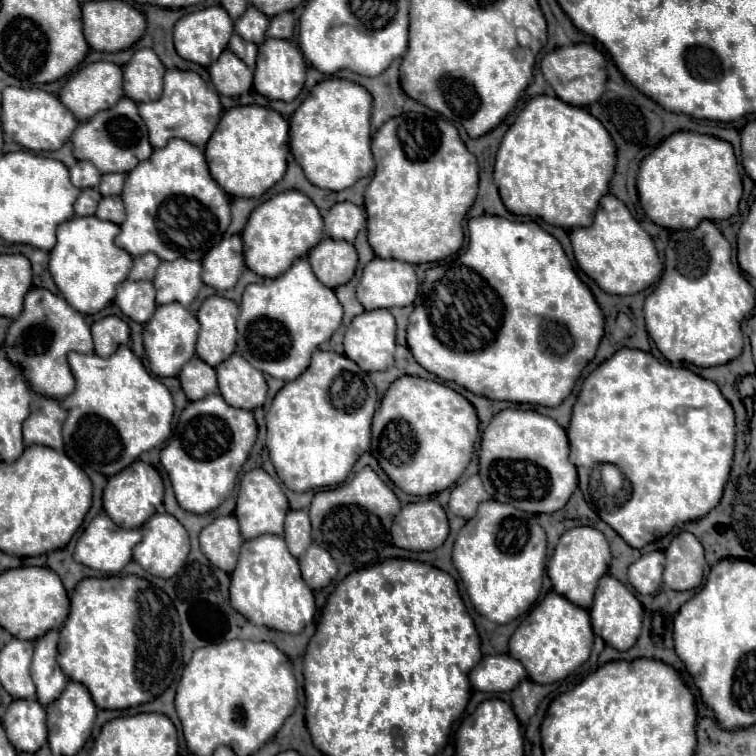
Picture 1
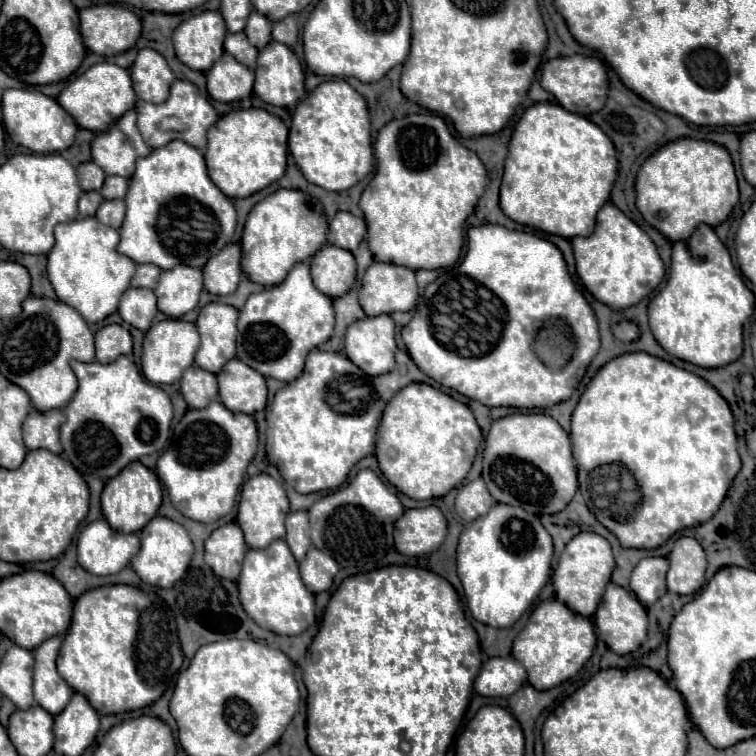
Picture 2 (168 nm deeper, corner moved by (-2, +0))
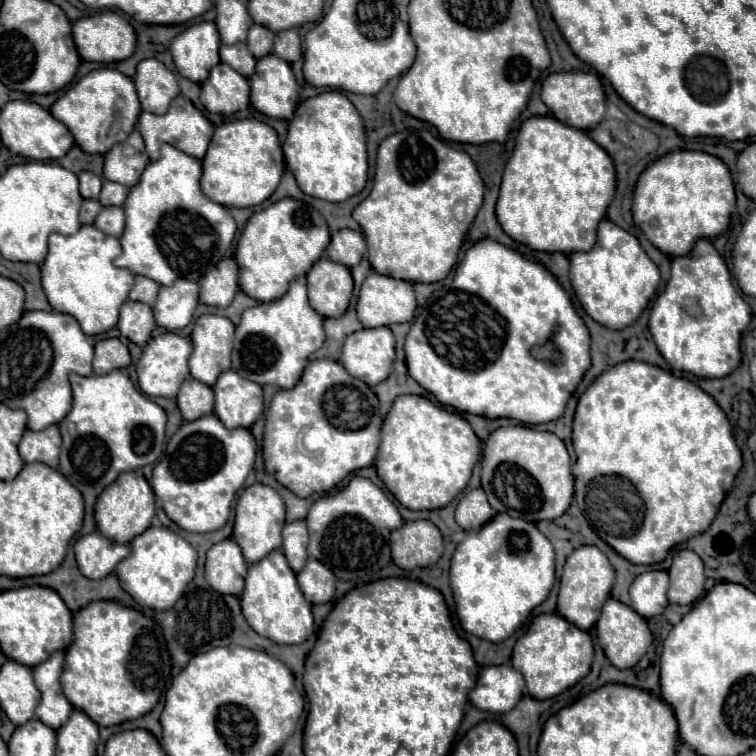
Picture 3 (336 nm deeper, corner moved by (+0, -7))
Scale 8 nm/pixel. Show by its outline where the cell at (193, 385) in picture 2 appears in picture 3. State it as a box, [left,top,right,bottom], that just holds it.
[177,379,213,421]

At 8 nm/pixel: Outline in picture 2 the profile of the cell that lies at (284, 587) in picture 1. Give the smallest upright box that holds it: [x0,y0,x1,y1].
[237,540,316,636]

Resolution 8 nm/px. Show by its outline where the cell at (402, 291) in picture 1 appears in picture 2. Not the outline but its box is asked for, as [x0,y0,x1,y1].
[359,262,419,316]

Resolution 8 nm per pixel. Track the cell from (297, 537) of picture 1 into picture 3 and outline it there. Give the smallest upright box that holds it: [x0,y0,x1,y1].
[283,521,309,573]

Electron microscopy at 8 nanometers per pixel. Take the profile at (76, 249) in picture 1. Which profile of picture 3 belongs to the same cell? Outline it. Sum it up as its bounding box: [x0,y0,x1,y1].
[41,225,135,335]

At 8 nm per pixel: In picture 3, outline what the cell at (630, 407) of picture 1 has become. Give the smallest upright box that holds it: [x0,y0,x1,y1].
[573,361,741,565]

